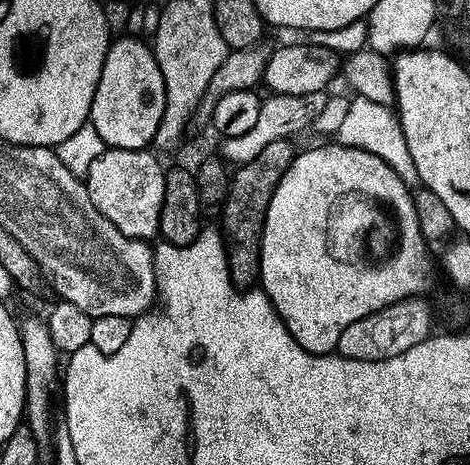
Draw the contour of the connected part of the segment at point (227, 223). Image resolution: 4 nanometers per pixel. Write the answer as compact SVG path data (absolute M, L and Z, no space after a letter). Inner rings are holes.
M278 140L269 142L257 158L238 165L231 176L231 186L227 189L227 199L221 205L224 212L223 249L227 252L227 269L231 275L231 281L236 288L247 290L252 287L251 283L259 280L259 247L263 241L263 223L265 214L269 210L269 202L273 198L273 190L277 190L277 182L285 178L285 170L293 162L297 155L291 140Z

